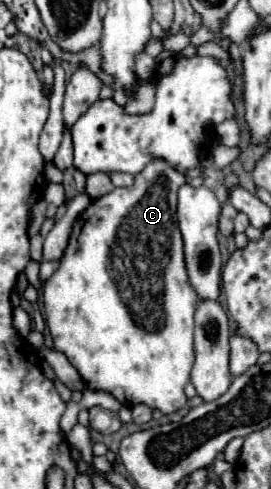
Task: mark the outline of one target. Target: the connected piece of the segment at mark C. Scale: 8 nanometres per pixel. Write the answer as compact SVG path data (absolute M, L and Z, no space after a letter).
M153 160L135 178L139 178L139 180L135 182L133 188L115 188L113 192L93 200L83 210L83 214L75 220L71 238L69 238L69 246L67 246L63 258L61 258L61 266L43 284L43 308L45 308L45 320L47 320L47 326L49 326L51 338L55 342L55 350L67 356L67 360L81 374L87 388L109 392L125 406L147 404L149 408L157 408L163 414L173 414L187 404L185 386L189 382L189 374L191 374L193 358L195 358L195 354L193 354L193 314L195 314L195 308L199 304L197 292L193 290L193 286L189 286L189 274L185 274L183 238L181 238L181 232L179 232L179 226L177 226L177 188L181 184L185 184L185 176L179 174L177 170L173 170L167 162Z

